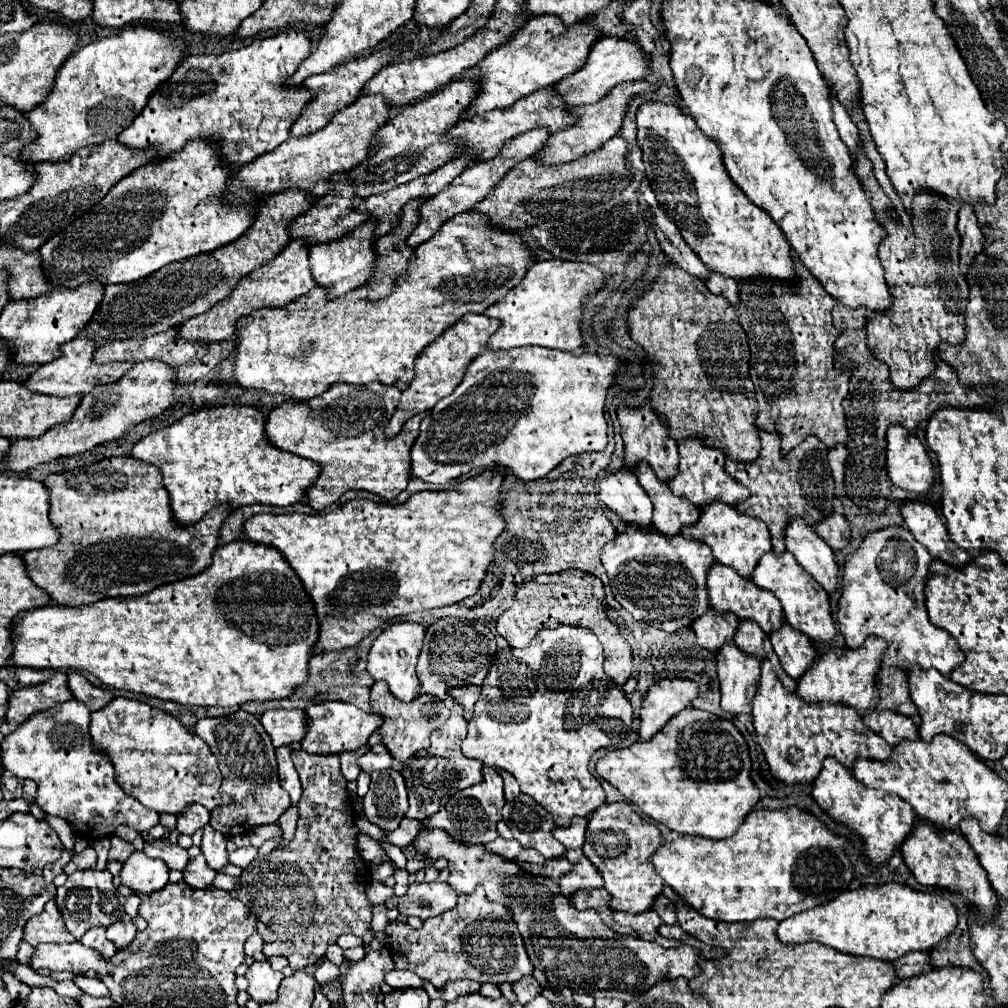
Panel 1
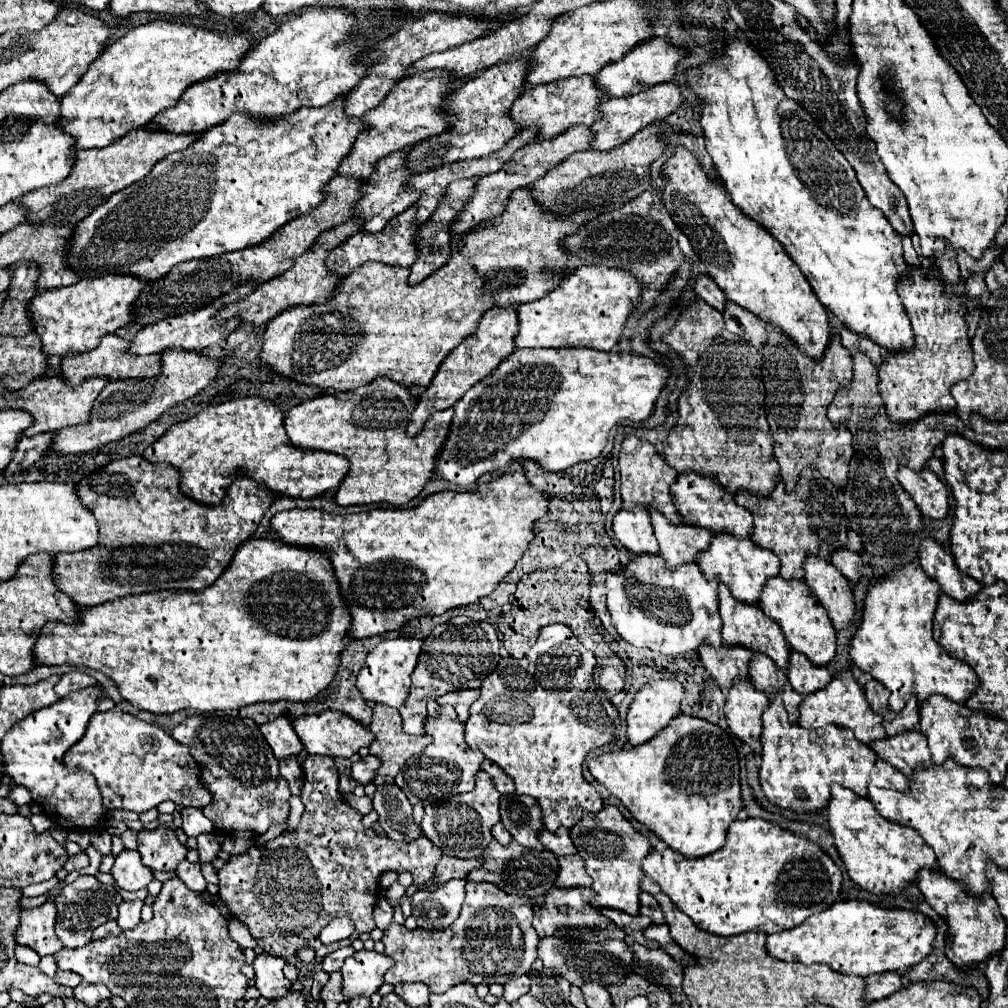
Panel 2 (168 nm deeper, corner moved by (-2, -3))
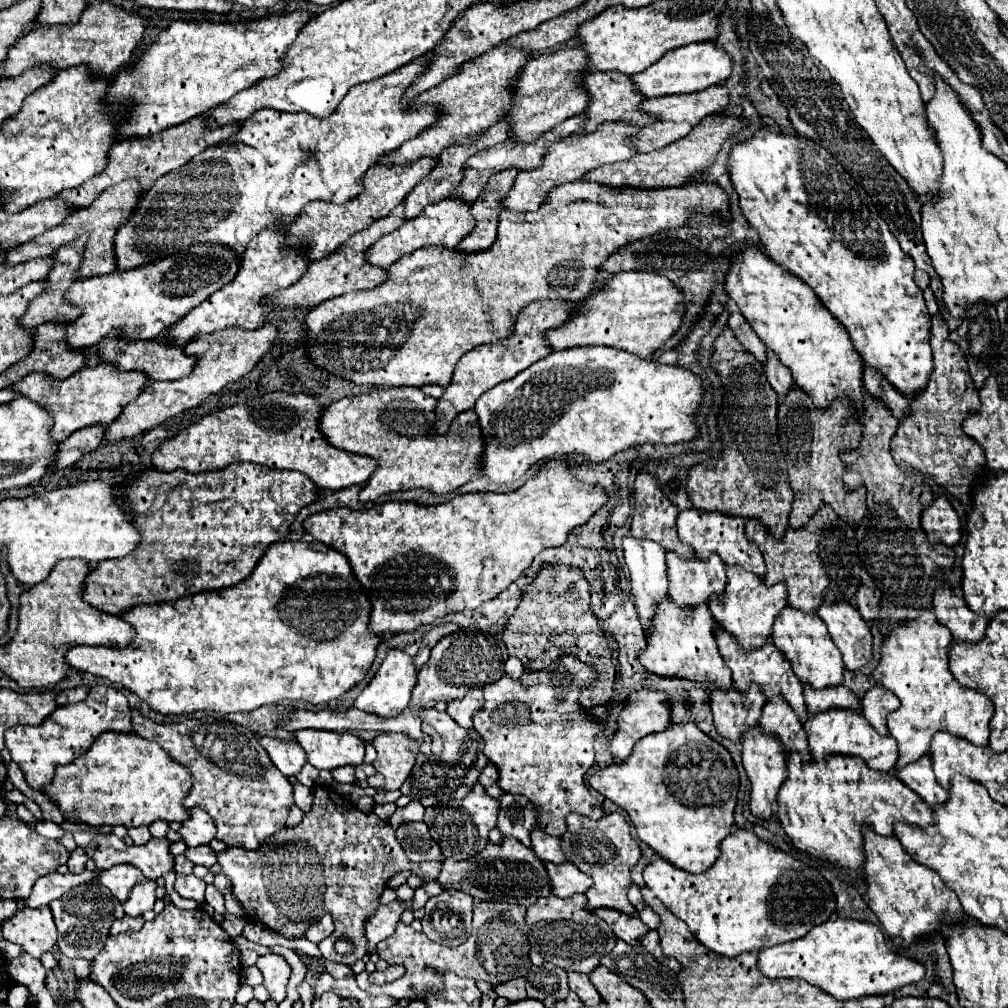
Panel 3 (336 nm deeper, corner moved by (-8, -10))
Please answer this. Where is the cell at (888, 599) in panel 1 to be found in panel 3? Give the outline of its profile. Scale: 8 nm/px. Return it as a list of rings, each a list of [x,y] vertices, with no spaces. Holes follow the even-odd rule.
[[[924,607],[920,609],[920,617],[918,619],[910,619],[910,621],[900,621],[898,625],[890,625],[890,633],[884,637],[882,641],[882,653],[880,653],[880,663],[878,667],[872,671],[872,677],[888,691],[892,691],[898,699],[900,699],[900,707],[896,711],[892,711],[888,715],[888,729],[890,735],[898,741],[898,751],[900,751],[900,759],[898,759],[898,767],[904,767],[916,759],[920,759],[922,755],[930,753],[930,739],[936,731],[948,731],[956,737],[964,737],[970,743],[978,743],[978,745],[988,745],[988,721],[992,717],[992,701],[982,695],[976,689],[968,689],[964,685],[960,685],[954,675],[948,669],[948,647],[950,647],[952,635],[948,631],[948,627],[944,627],[936,615],[934,609]]]

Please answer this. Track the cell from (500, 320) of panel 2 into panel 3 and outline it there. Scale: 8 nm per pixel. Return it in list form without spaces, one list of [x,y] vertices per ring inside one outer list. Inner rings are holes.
[[[534,301],[528,307],[524,307],[514,323],[512,335],[498,341],[498,343],[488,343],[484,347],[476,347],[476,351],[468,351],[468,355],[460,357],[460,363],[454,369],[454,377],[450,381],[450,385],[444,389],[444,395],[438,399],[438,405],[434,409],[436,413],[436,433],[446,433],[452,419],[466,411],[472,409],[476,399],[496,387],[498,383],[512,379],[518,371],[522,371],[524,367],[530,367],[532,363],[536,363],[538,359],[542,359],[544,355],[548,355],[548,343],[544,343],[544,331],[548,331],[548,327],[558,327],[560,323],[564,323],[564,319],[568,319],[568,315],[572,313],[572,303],[566,301]]]

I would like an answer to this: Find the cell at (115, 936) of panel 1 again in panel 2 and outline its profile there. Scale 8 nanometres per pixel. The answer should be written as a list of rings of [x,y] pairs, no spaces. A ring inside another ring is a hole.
[[[122,900],[118,906],[118,924],[122,930],[130,930],[134,926],[140,924],[140,910],[142,910],[144,902],[142,900]]]

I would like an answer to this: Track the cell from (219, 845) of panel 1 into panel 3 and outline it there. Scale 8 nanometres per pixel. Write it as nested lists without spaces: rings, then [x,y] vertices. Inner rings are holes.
[[[200,845],[194,849],[186,849],[186,857],[196,863],[196,865],[204,865],[204,867],[212,867],[216,863],[216,853],[210,845]]]

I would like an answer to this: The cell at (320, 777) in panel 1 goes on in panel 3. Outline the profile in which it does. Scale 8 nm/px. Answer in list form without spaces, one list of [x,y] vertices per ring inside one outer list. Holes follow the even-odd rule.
[[[326,791],[326,801],[314,803],[294,829],[284,827],[256,851],[236,847],[222,851],[218,853],[218,863],[232,881],[232,895],[240,901],[246,917],[290,941],[304,937],[308,927],[322,915],[332,915],[336,929],[318,947],[324,959],[346,965],[356,963],[368,951],[364,923],[376,913],[388,879],[400,871],[410,871],[422,881],[430,881],[442,869],[442,861],[412,863],[396,841],[390,823],[380,821],[374,813],[356,809],[354,803],[330,791]],[[338,937],[354,941],[352,955],[334,953],[334,941]]]

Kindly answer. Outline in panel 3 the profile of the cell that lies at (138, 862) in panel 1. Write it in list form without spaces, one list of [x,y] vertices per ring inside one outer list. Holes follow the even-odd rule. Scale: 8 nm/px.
[[[120,863],[118,867],[110,867],[110,869],[102,871],[98,881],[100,881],[100,885],[108,887],[118,901],[124,903],[128,899],[128,893],[132,891],[132,887],[138,885],[140,881],[144,881],[144,875],[140,875],[138,867],[132,867],[130,863]]]

